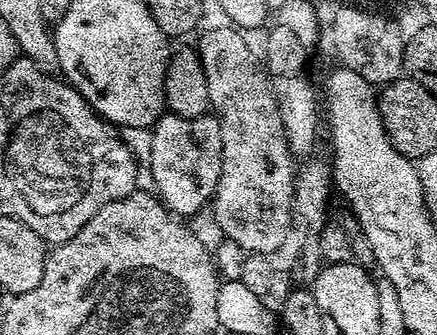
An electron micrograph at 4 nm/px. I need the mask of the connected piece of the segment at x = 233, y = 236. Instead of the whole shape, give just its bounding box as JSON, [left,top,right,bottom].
[197,26,296,252]

